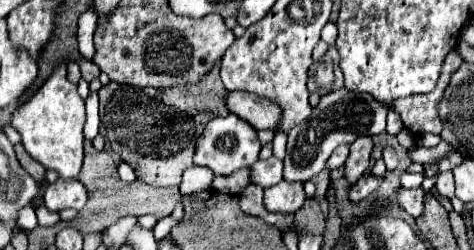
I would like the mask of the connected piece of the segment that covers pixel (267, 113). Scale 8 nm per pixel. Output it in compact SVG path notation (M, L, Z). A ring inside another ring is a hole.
M228 91L224 105L230 113L248 121L254 129L274 129L280 119L280 109L274 103L246 91Z

